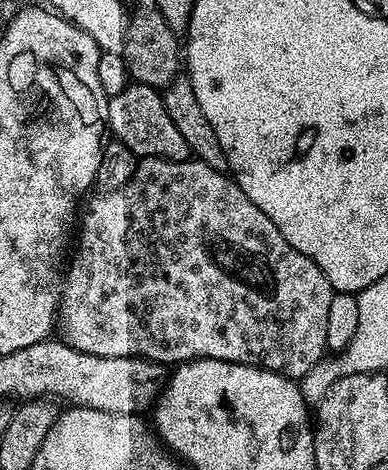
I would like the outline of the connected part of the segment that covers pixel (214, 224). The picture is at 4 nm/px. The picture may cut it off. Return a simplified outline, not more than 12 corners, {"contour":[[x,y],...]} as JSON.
{"contour":[[139,159],[89,197],[78,352],[306,376],[324,270],[233,176]]}

